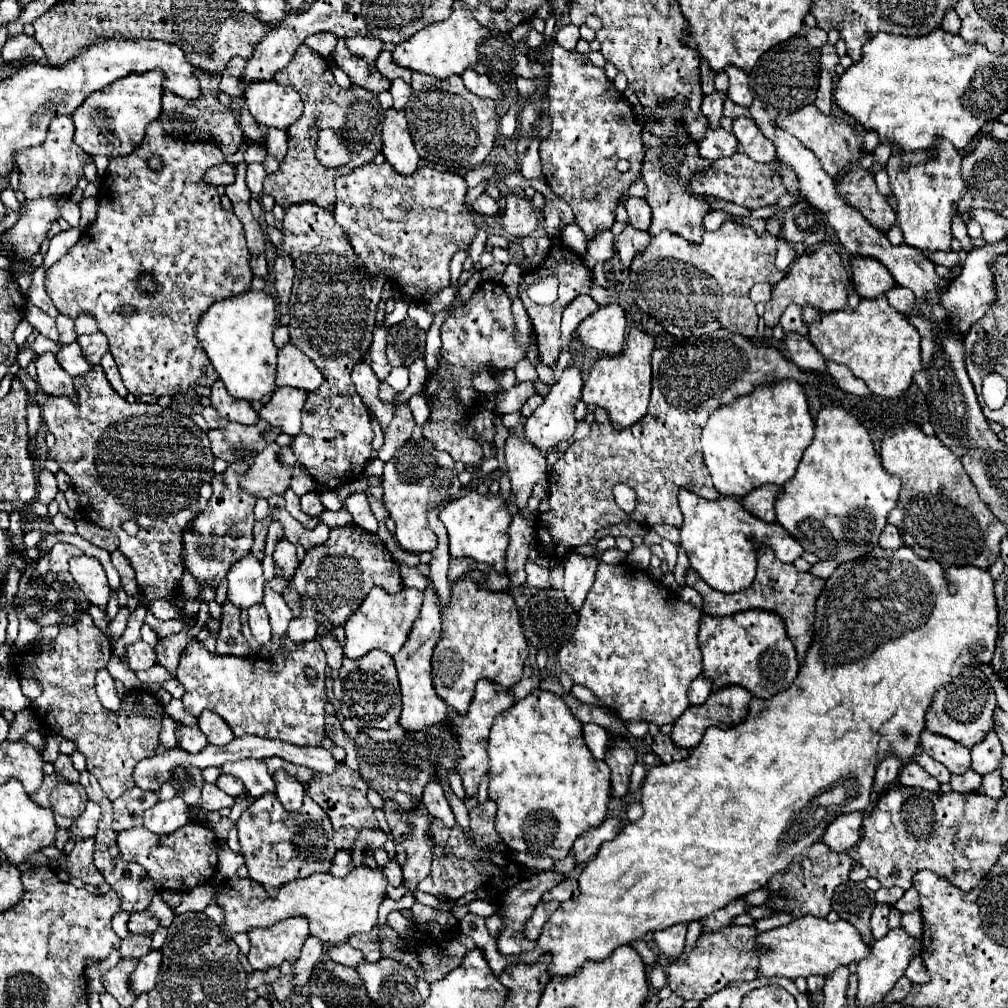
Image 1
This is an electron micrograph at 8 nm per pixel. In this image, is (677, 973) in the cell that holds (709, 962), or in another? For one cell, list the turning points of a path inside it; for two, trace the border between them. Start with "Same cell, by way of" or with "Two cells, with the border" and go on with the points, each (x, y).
Same cell, by way of (707, 966)

